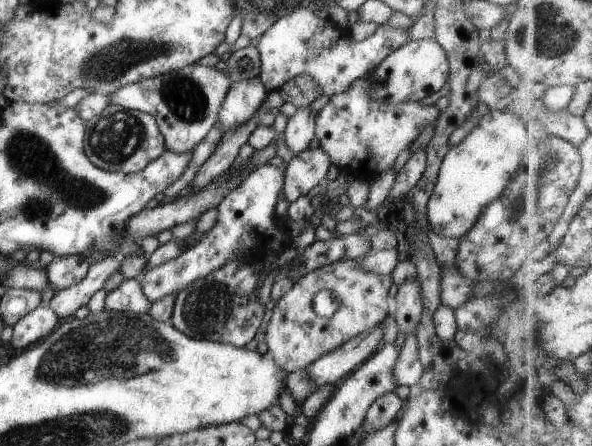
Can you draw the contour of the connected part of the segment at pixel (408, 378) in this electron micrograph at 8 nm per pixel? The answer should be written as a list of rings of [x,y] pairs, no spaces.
[[[414,332],[404,338],[395,364],[391,369],[392,379],[396,386],[408,386],[414,390],[416,380],[422,373],[422,364],[419,362]]]

